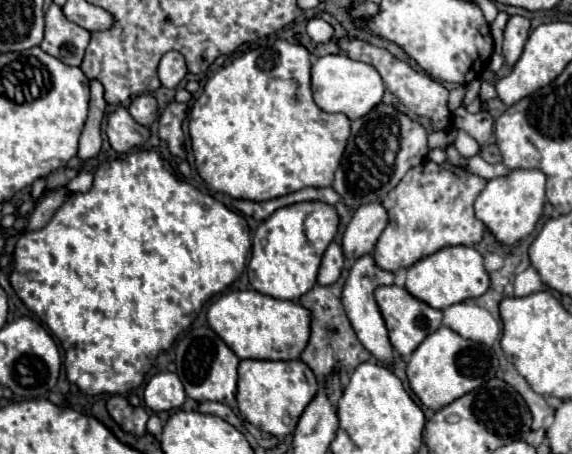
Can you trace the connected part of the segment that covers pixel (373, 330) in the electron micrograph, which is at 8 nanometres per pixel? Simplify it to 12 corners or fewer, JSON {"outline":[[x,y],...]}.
{"outline":[[357,258],[343,288],[343,306],[361,344],[393,362],[387,328],[373,298],[395,272]]}

